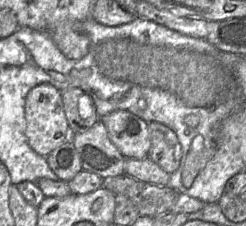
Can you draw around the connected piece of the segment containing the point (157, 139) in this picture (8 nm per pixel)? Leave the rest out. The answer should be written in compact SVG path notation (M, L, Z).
M148 122L150 150L148 158L171 174L179 167L182 149L176 134L158 122Z

